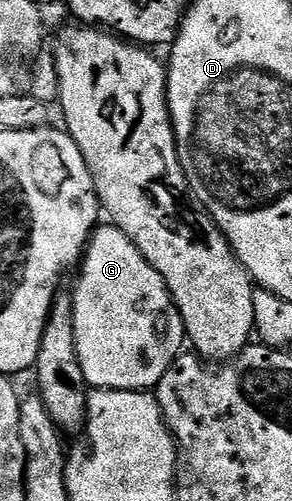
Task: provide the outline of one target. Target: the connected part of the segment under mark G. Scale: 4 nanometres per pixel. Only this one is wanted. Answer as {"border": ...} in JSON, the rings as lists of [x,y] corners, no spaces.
{"border":[[[113,224],[95,229],[84,251],[81,270],[78,287],[72,290],[74,339],[87,387],[153,391],[188,342],[184,320],[180,320],[160,272]]]}

